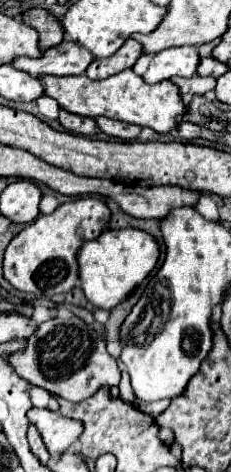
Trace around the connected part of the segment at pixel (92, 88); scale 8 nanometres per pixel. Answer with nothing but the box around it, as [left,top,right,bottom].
[41,69,187,133]

